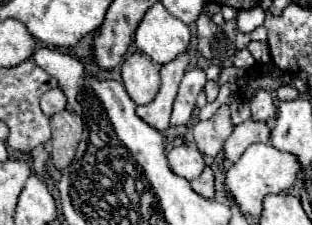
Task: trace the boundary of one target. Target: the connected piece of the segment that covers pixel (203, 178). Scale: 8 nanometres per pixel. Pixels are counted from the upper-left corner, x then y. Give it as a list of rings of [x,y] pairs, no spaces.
[[[205,167],[199,177],[191,179],[191,187],[193,187],[193,191],[199,193],[201,197],[213,199],[215,189],[213,189],[213,171],[211,171],[211,167]]]

